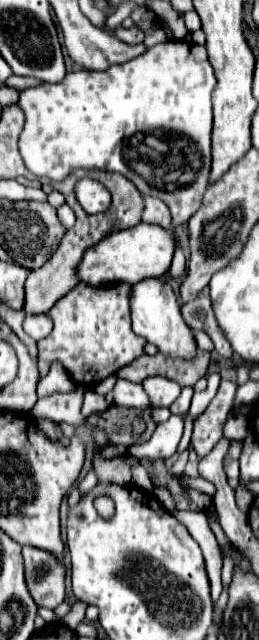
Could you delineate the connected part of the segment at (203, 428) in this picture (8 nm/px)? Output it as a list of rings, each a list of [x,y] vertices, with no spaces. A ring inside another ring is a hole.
[[[224,379],[220,383],[220,389],[208,409],[202,413],[202,421],[194,423],[194,433],[192,433],[192,447],[198,457],[204,457],[210,453],[210,449],[218,443],[222,437],[222,425],[226,415],[234,407],[234,395],[236,395],[236,383]]]

